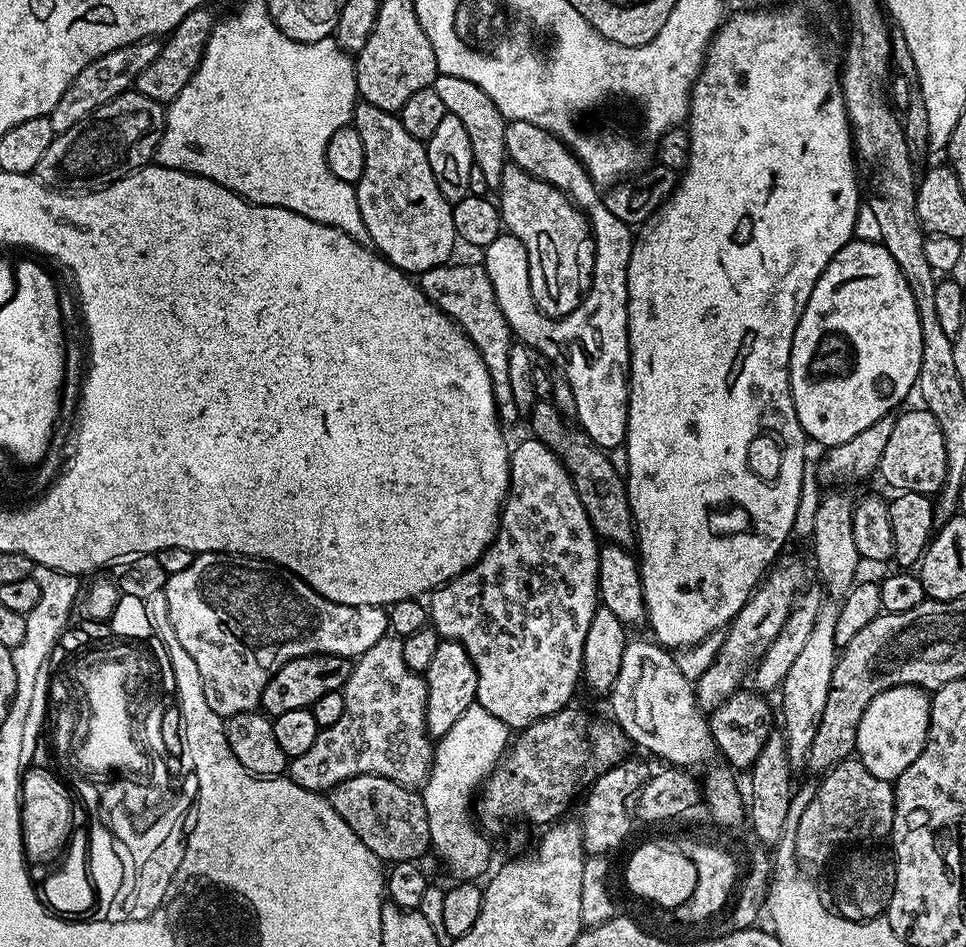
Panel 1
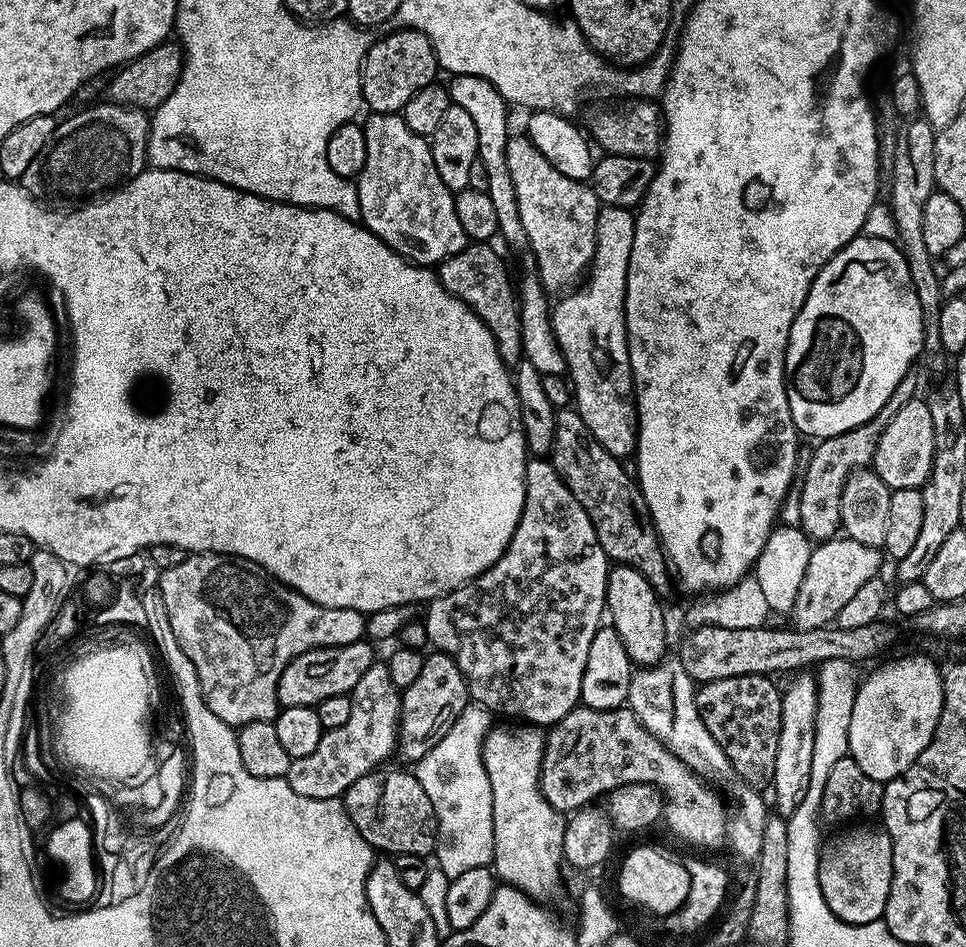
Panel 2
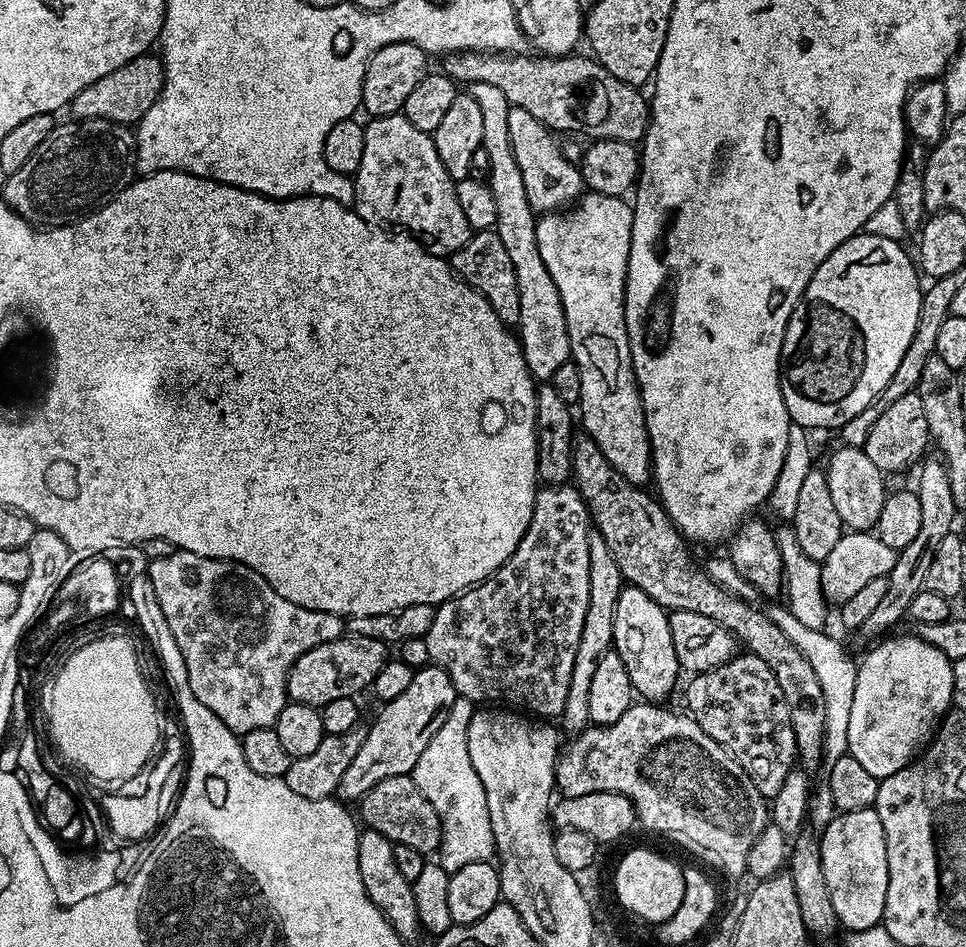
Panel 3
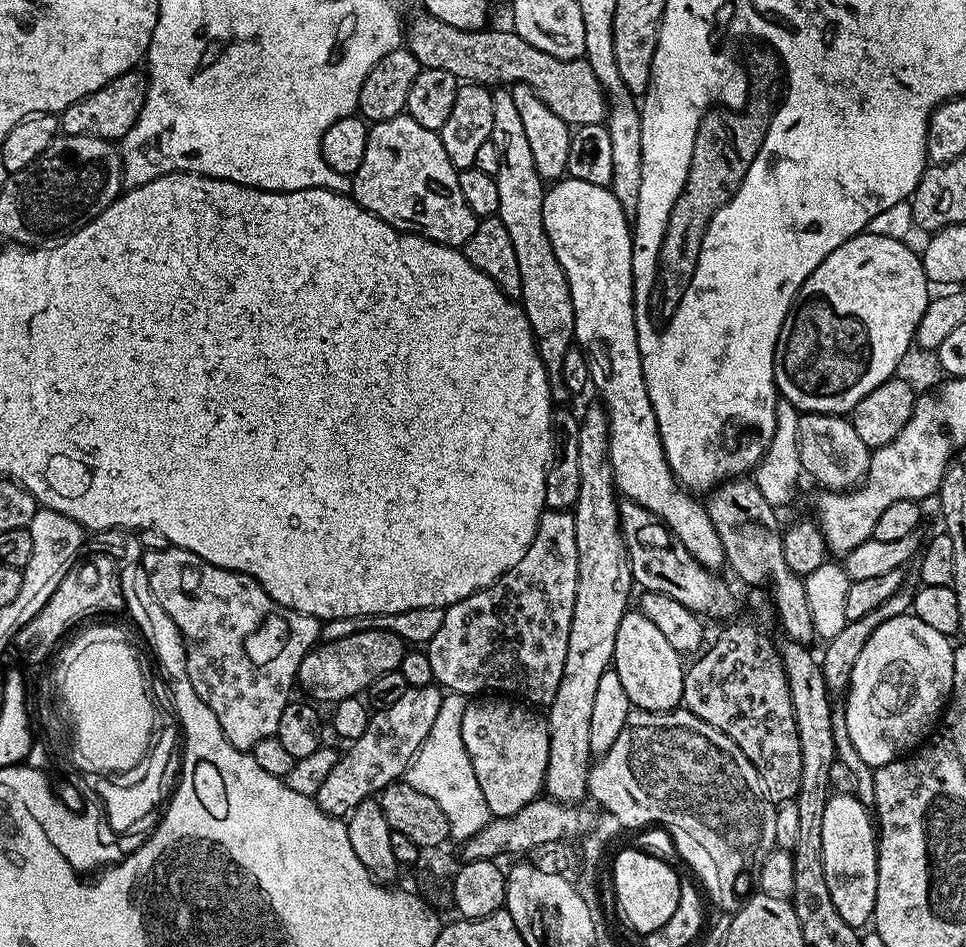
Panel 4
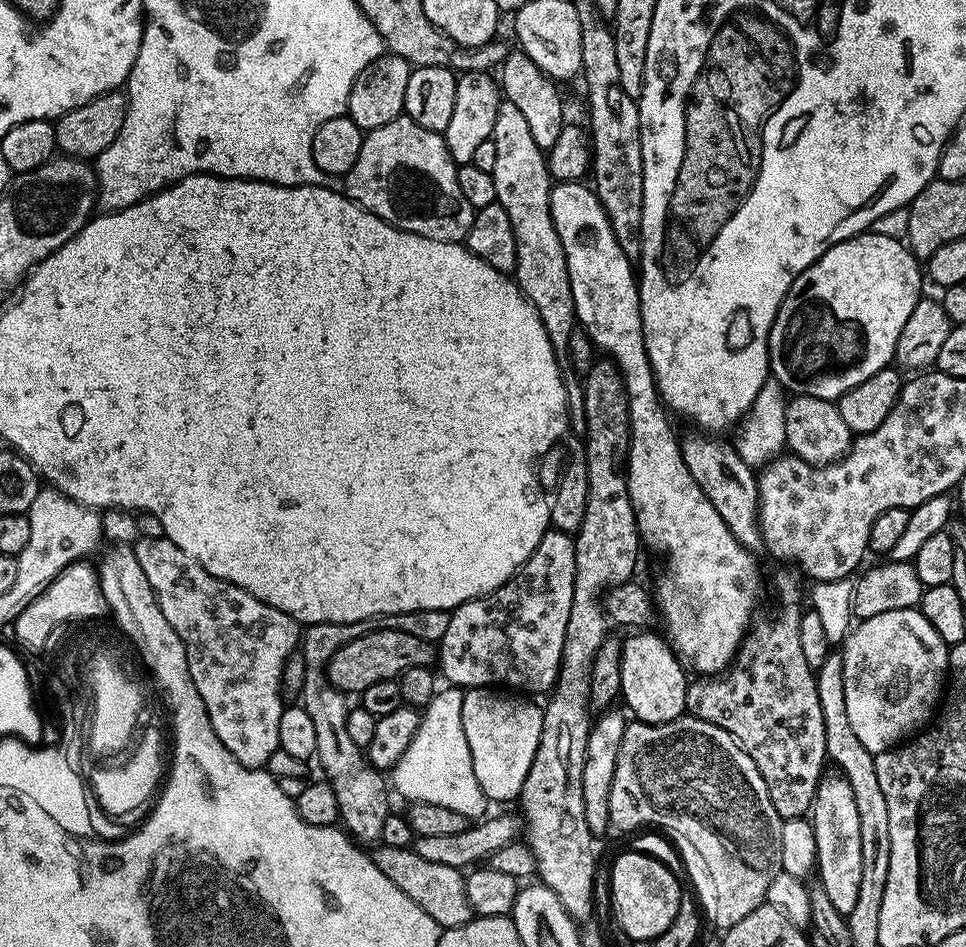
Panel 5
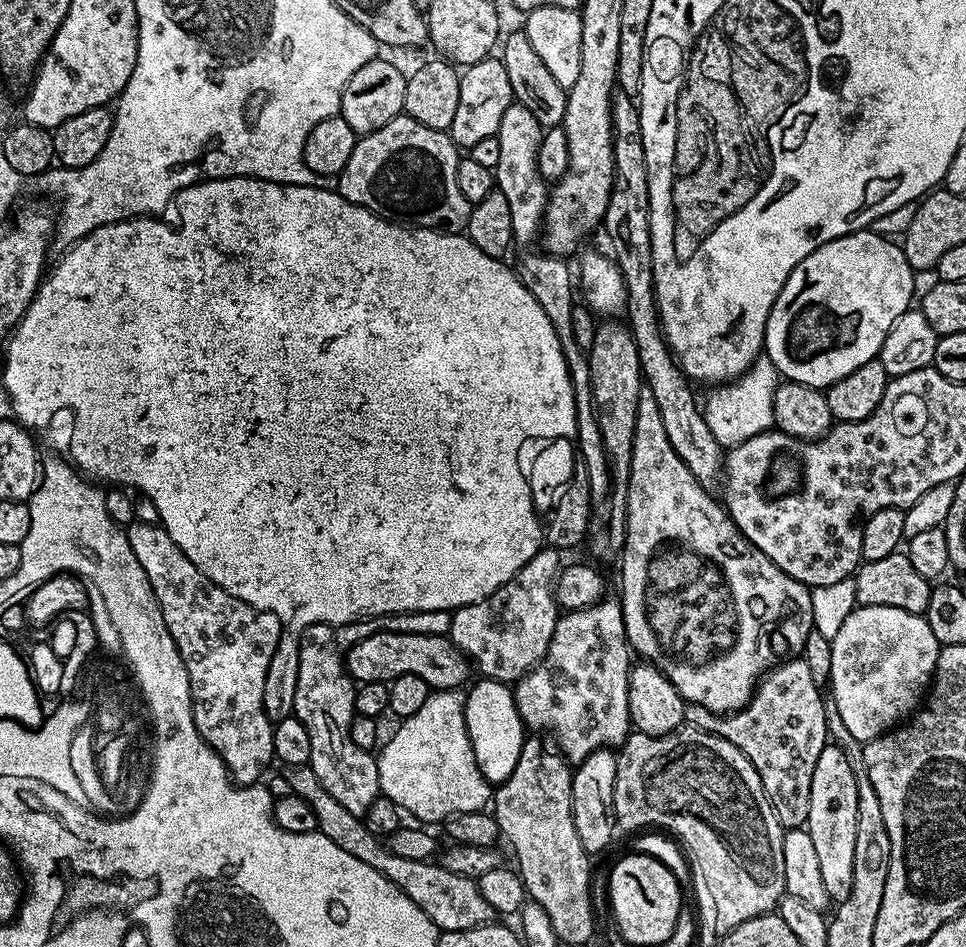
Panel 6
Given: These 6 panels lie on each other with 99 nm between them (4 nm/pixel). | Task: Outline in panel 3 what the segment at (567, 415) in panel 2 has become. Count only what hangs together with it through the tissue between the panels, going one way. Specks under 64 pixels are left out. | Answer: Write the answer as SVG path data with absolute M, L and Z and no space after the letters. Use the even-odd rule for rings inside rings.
M586 434L577 435L573 439L572 446L572 474L575 487L580 495L588 502L589 517L594 523L595 529L606 542L614 560L618 564L619 572L623 574L625 581L631 586L642 590L658 602L665 611L673 610L694 612L704 614L718 622L726 631L735 636L737 641L745 640L747 651L753 652L770 670L774 670L774 678L778 678L778 686L782 686L782 698L786 698L786 706L790 710L790 726L794 730L796 739L796 754L798 764L803 771L812 774L816 767L821 767L824 758L824 731L826 730L826 701L822 695L822 685L818 683L818 674L814 674L813 667L806 660L806 654L786 638L774 622L770 622L767 611L760 612L755 603L743 600L733 592L728 592L722 585L718 585L710 579L702 570L701 565L696 564L687 546L685 537L677 530L676 525L669 518L668 512L663 505L652 495L644 492L645 489L632 484L629 480L622 478L609 462L606 461L604 452L598 450L593 437Z

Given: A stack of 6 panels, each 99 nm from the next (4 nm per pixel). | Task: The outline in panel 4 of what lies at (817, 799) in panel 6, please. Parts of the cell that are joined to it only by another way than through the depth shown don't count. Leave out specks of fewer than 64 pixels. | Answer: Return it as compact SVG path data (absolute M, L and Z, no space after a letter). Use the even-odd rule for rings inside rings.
M836 792L831 796L826 802L826 823L822 826L822 862L826 862L826 887L830 889L830 899L834 902L835 908L838 910L838 914L842 914L842 919L857 930L863 929L864 923L869 923L872 920L872 915L874 914L874 902L876 901L876 895L878 894L878 836L874 831L873 821L870 819L868 821L868 816L866 813L866 805L860 801L856 795L849 794L847 792ZM847 816L853 816L856 819L856 824L832 824L834 820L844 820Z

